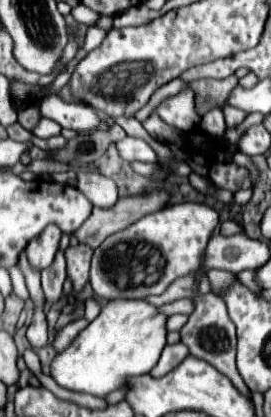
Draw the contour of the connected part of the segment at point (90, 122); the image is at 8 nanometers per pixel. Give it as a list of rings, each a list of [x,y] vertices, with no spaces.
[[[47,95],[41,101],[39,109],[41,109],[41,117],[53,119],[61,127],[73,129],[73,131],[95,129],[101,123],[99,115],[91,107],[79,105],[79,103],[67,103],[57,95]]]

